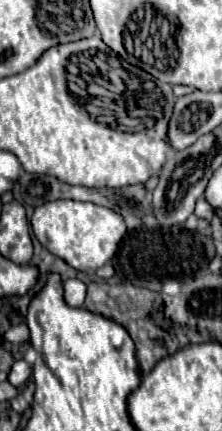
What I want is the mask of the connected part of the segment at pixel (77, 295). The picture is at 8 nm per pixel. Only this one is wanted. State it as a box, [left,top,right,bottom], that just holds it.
[65,280,87,306]

